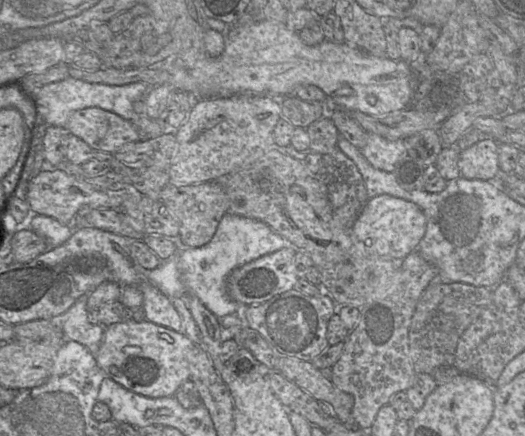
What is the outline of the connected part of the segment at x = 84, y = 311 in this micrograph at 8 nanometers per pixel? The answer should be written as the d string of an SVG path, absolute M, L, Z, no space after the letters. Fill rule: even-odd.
M88 295L80 296L65 313L51 320L56 321L61 327L65 341L78 342L95 355L102 341L105 327L88 321Z

